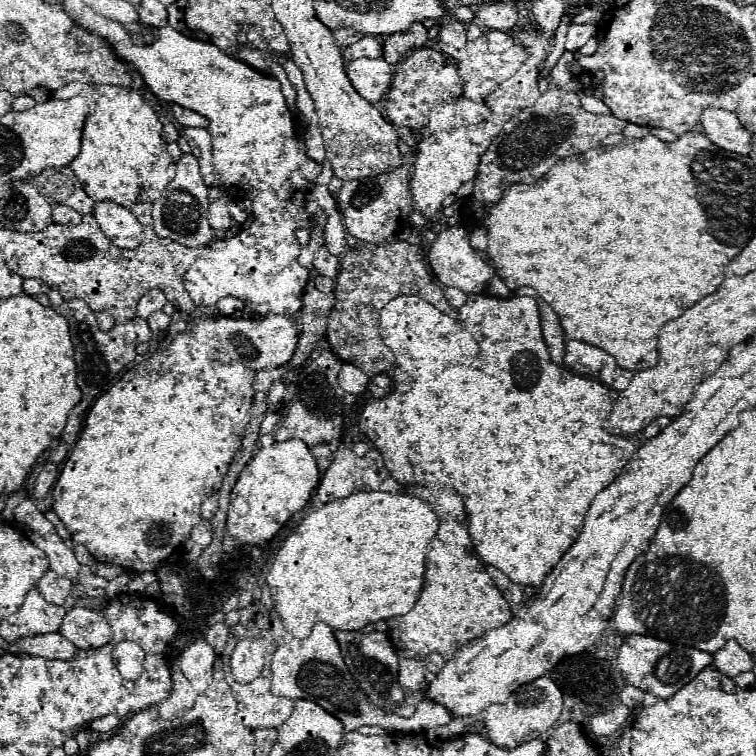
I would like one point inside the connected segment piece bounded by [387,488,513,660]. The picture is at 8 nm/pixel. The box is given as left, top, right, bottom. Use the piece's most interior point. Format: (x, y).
(459, 602)

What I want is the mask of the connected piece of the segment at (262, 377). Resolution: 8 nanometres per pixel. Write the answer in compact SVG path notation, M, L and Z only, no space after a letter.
M259 370L257 372L257 376L255 376L255 384L253 384L253 388L257 390L257 392L267 392L271 386L273 386L273 378L271 378L271 374L267 372L267 370Z

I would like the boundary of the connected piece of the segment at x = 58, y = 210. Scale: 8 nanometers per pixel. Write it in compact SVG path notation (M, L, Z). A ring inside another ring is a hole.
M55 204L53 206L53 222L57 222L57 224L79 224L81 214L75 212L73 208L65 206L65 204Z

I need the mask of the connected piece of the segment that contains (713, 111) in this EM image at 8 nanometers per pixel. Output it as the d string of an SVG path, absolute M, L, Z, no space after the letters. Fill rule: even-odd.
M705 108L699 116L699 124L703 134L715 142L715 146L737 154L747 154L751 133L737 122L731 112L721 108Z

